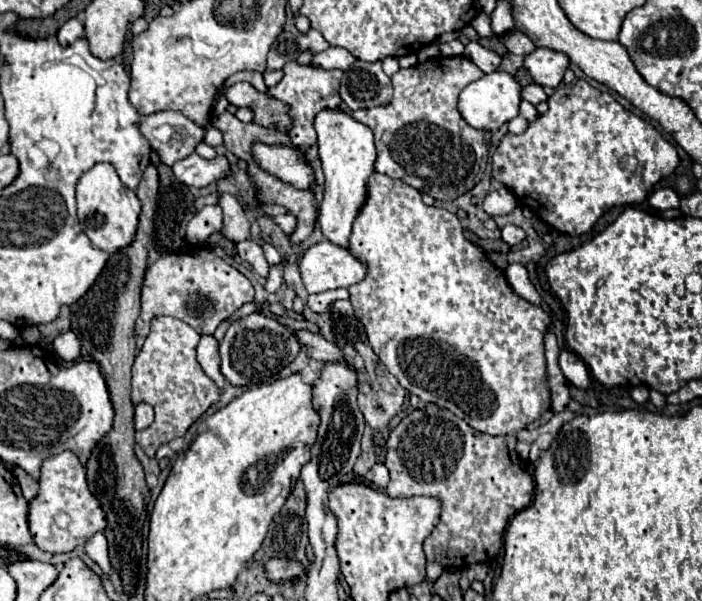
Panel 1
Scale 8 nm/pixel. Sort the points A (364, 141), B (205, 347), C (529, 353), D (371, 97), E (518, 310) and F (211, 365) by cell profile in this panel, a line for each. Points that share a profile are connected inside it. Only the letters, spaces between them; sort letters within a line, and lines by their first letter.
A
B F
C E
D

